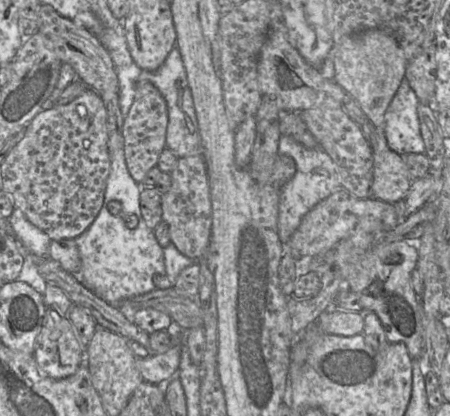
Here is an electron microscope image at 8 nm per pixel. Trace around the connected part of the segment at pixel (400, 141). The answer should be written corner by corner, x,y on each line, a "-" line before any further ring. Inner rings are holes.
404,77
385,113
388,147
399,155
425,153
417,114
419,100

